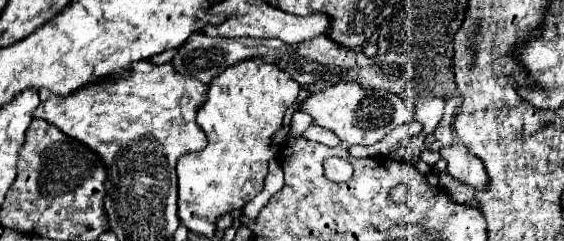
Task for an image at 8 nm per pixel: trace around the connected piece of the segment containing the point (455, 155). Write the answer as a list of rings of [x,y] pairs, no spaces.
[[[446,147],[440,151],[442,159],[448,161],[446,171],[460,183],[472,185],[476,191],[486,189],[486,169],[482,167],[482,161],[472,155],[466,147]]]

